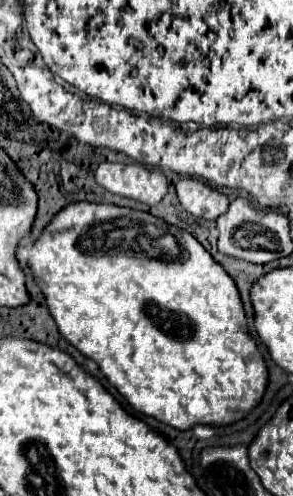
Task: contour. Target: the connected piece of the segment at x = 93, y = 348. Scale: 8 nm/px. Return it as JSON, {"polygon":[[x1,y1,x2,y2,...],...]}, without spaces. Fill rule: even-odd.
{"polygon":[[75,201,75,203,67,203,51,219,51,223,43,229,41,237,29,247,29,269,33,271,33,279,37,287,45,295,49,313,53,315,59,327,59,333,71,345,75,345,85,357,93,359,99,365,99,369,109,379,109,383,129,401,129,405,133,405,135,411,145,413,175,429,185,431,197,423,229,425,245,417,245,413,251,411,261,399,265,385,267,385,267,367,265,367,261,353,257,351,257,345,247,335,247,321,245,321,243,305,239,299,239,291,233,279,225,273,225,269,213,261,213,257,205,251,205,247,193,235,145,211,133,211,129,207,119,207,119,205,99,205,99,203,89,203,89,201]]}

